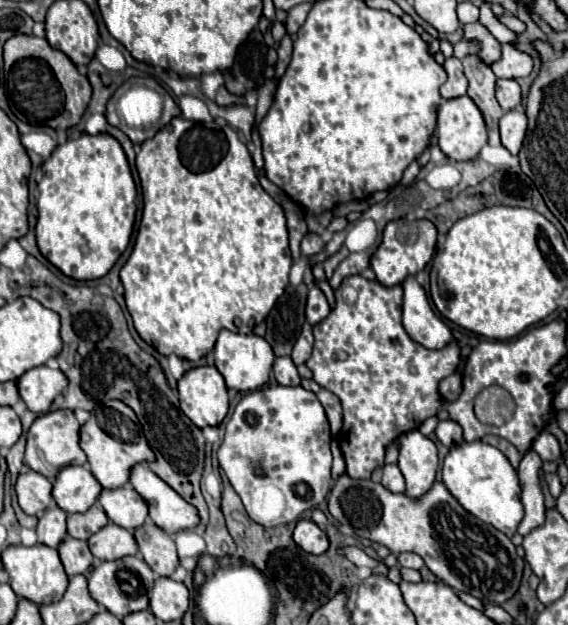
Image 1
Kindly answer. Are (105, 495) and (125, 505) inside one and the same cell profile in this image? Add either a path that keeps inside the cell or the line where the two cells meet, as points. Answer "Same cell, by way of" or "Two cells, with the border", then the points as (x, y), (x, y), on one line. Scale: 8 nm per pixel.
Same cell, by way of (115, 508)

